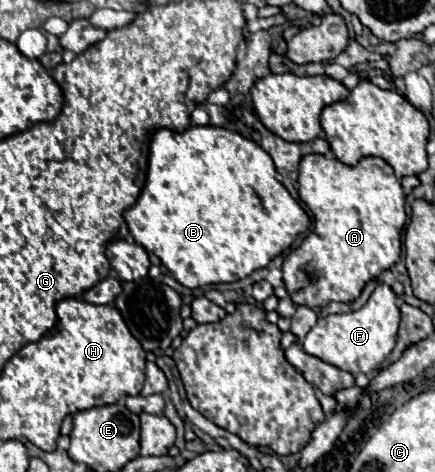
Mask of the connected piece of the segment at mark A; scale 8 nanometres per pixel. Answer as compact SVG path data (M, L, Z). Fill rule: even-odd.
M306 155L306 157L300 161L300 169L298 169L298 195L300 195L300 199L306 203L306 207L308 207L308 209L312 211L312 215L314 215L314 229L312 229L312 233L300 243L298 249L294 249L294 251L290 251L290 253L286 255L286 259L284 259L284 263L282 263L284 285L286 285L290 297L292 297L292 301L294 301L296 305L306 305L306 307L316 309L316 307L322 307L322 305L326 305L326 303L330 303L330 301L352 303L354 299L360 297L360 293L362 293L362 289L364 289L364 285L366 285L368 281L376 279L384 269L390 269L390 267L400 259L402 252L400 234L405 226L406 219L408 219L408 217L406 217L406 209L404 209L406 199L404 199L402 185L400 185L400 181L396 179L392 167L390 167L384 159L380 159L380 157L362 157L362 159L358 161L358 165L352 167L352 165L344 165L344 163L338 161L338 159L328 159L328 157L324 157L324 155Z

